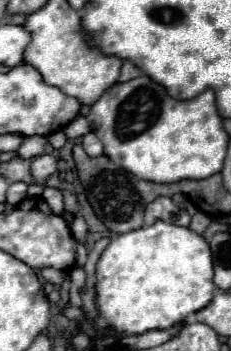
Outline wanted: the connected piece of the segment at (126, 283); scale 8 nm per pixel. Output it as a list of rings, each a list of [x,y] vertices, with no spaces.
[[[155,221],[153,225],[123,233],[115,237],[97,261],[97,283],[95,303],[99,315],[119,333],[141,335],[151,329],[169,329],[183,323],[189,313],[203,309],[215,295],[213,285],[213,261],[207,241],[187,227]]]

